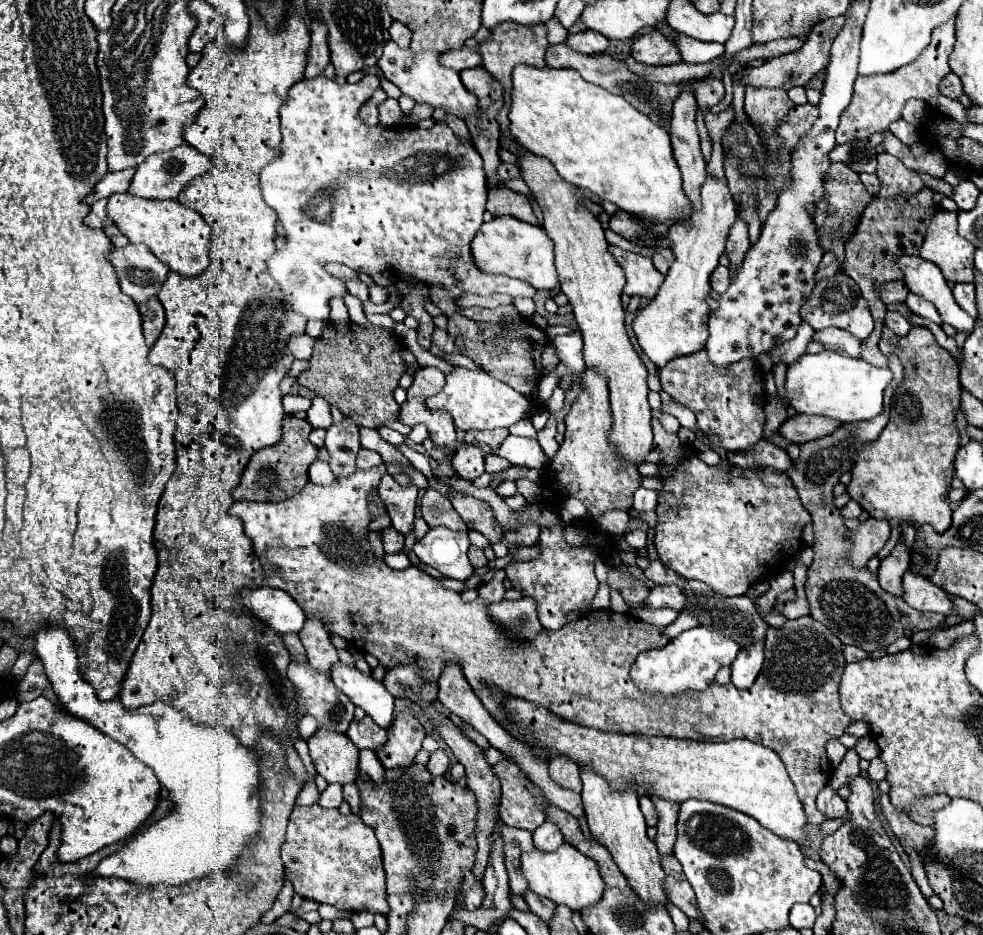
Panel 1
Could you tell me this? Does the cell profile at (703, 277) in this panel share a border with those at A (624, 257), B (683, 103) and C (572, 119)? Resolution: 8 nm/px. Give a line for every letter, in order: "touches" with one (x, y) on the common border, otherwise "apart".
A: touches (658, 287)
B: touches (699, 193)
C: touches (685, 222)

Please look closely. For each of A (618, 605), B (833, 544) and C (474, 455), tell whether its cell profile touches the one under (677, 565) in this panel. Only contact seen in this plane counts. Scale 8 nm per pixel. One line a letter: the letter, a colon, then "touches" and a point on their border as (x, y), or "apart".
A: apart
B: touches (798, 497)
C: apart

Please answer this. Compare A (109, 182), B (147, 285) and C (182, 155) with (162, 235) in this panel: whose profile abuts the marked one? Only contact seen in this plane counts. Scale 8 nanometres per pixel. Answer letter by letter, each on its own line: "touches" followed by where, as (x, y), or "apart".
A: touches (117, 192)
B: touches (152, 253)
C: touches (150, 198)

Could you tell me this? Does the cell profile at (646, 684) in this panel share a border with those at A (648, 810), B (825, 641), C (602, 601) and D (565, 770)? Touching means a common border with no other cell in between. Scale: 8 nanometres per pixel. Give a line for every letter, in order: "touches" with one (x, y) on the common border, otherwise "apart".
A: apart
B: touches (655, 694)
C: apart
D: apart

